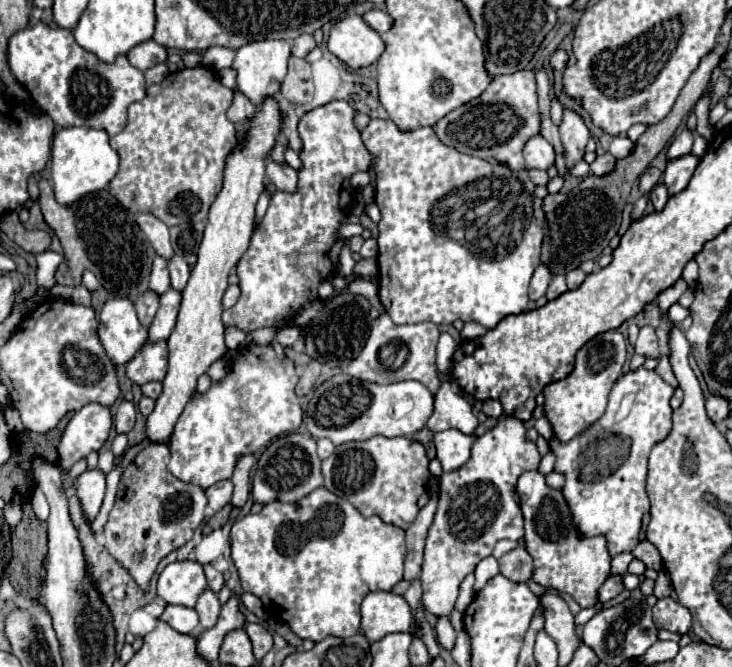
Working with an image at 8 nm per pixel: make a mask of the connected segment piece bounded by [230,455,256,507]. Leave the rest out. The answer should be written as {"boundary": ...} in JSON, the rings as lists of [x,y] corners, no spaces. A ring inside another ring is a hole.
{"boundary":[[[254,455],[242,457],[236,465],[236,471],[232,475],[232,485],[234,485],[234,493],[232,493],[232,505],[234,507],[242,507],[250,495],[250,467],[256,463]]]}

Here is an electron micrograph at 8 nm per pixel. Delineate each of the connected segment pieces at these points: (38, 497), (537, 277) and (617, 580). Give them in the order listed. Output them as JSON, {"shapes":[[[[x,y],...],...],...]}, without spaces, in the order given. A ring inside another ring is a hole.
{"shapes":[[[[36,489],[36,491],[32,493],[30,503],[32,503],[32,507],[34,507],[36,517],[42,519],[42,521],[46,521],[46,519],[48,519],[48,501],[46,501],[46,497],[44,497],[44,493],[42,493],[40,489]]],[[[540,265],[540,267],[534,271],[534,275],[532,275],[530,289],[528,289],[528,297],[530,297],[532,301],[538,301],[538,299],[546,293],[548,283],[550,283],[550,271],[548,271],[548,267]]],[[[608,577],[608,579],[604,581],[604,585],[600,587],[600,591],[598,591],[598,601],[600,601],[600,603],[606,603],[606,601],[614,599],[622,589],[624,589],[622,577]]]]}

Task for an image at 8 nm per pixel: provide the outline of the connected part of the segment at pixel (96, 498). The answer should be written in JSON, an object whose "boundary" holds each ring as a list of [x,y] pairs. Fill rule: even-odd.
{"boundary":[[[86,469],[76,481],[74,489],[82,501],[84,515],[88,521],[94,521],[94,517],[100,511],[102,499],[104,499],[104,489],[106,489],[106,473],[100,469]]]}

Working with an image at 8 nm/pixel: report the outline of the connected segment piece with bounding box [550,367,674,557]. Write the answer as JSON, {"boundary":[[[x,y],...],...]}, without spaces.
{"boundary":[[[640,367],[614,383],[608,409],[592,427],[568,443],[560,443],[558,439],[550,441],[550,449],[556,455],[556,471],[566,479],[562,495],[570,507],[578,535],[606,537],[612,557],[622,551],[632,551],[640,541],[642,515],[650,509],[646,495],[648,455],[672,429],[672,395],[674,387],[656,371]]]}

